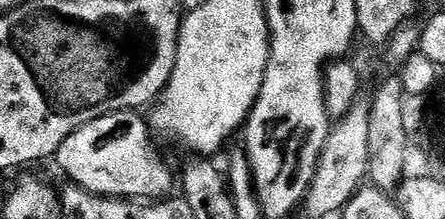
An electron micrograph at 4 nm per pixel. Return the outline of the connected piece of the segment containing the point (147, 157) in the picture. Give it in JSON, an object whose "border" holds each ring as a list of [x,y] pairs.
{"border":[[[120,110],[107,116],[99,116],[99,120],[91,120],[91,124],[83,124],[76,130],[56,152],[55,162],[61,165],[63,173],[69,177],[72,185],[82,190],[98,194],[104,198],[132,198],[134,200],[164,200],[170,197],[175,186],[175,174],[169,171],[167,163],[161,159],[157,146],[153,143],[154,135],[148,121],[141,119],[142,115],[135,110]]]}

